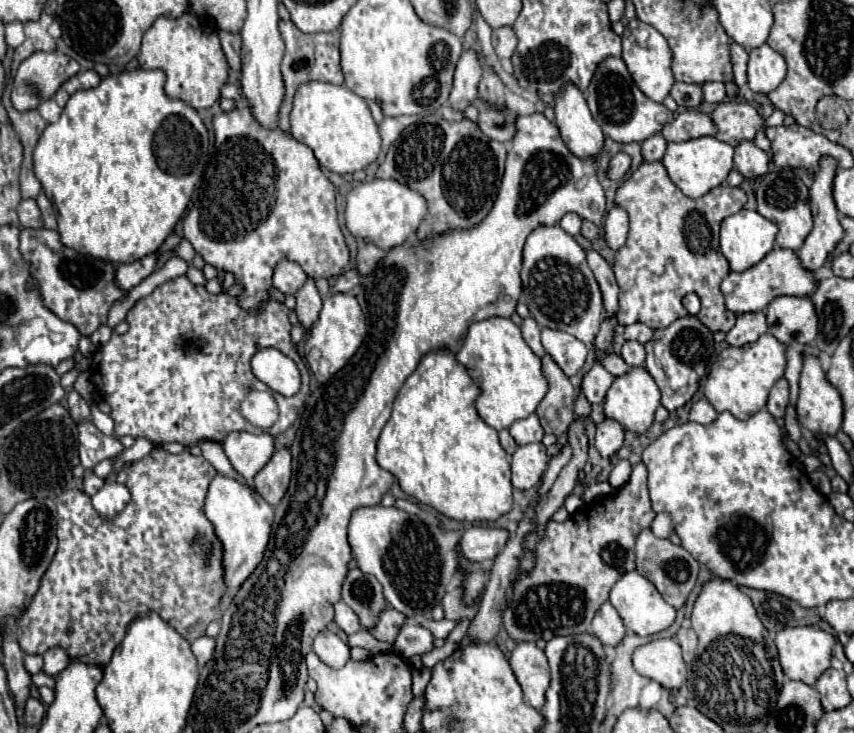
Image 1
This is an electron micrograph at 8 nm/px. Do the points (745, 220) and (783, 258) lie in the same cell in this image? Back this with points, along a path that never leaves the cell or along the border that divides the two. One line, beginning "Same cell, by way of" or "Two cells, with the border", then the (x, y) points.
Two cells, with the border (731, 271), (742, 272), (746, 271), (746, 269), (750, 269), (750, 267), (754, 267), (754, 265), (757, 265), (775, 247), (775, 244)

